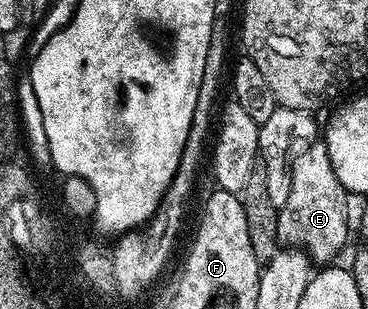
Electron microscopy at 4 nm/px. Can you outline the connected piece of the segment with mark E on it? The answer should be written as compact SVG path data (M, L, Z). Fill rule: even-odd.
M323 142L309 144L307 150L292 164L290 198L286 206L278 209L278 234L285 245L301 249L308 253L308 259L320 266L328 266L349 243L348 240L348 200L350 193L338 182L334 166L330 166L330 154Z

